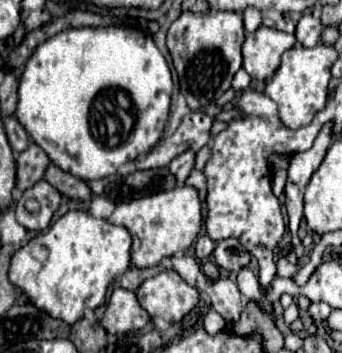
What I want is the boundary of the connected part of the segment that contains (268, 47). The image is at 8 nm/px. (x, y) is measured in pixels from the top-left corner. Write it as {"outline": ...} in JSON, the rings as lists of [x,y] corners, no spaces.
{"outline":[[[259,27],[247,35],[243,43],[243,69],[251,79],[267,81],[275,75],[281,55],[295,45],[295,35],[287,35],[273,27]]]}

